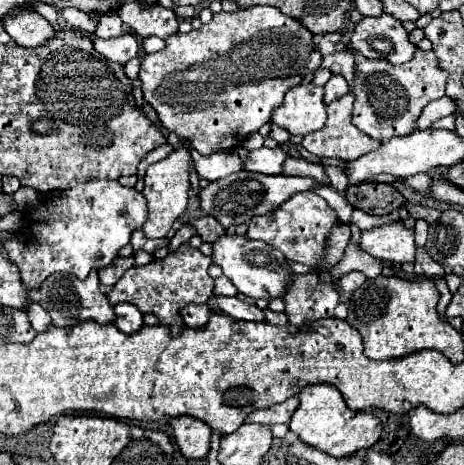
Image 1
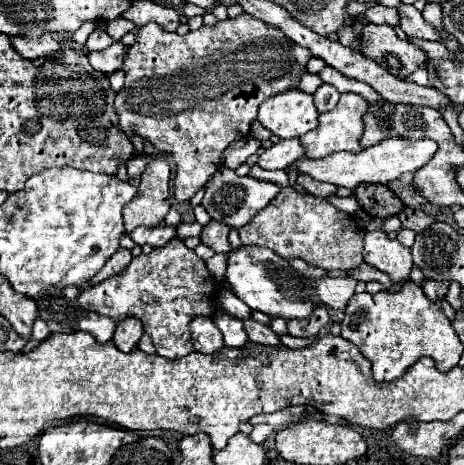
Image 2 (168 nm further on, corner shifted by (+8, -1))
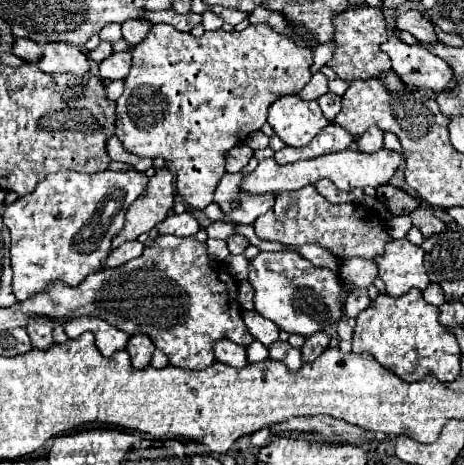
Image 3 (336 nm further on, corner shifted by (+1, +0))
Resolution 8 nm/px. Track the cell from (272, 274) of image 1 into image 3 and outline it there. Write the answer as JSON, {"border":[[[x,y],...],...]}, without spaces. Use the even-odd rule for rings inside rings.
{"border":[[[297,251],[259,253],[249,261],[249,283],[253,285],[255,311],[271,319],[287,333],[309,337],[311,333],[325,331],[331,323],[341,319],[339,305],[339,275],[329,269],[319,269]]]}

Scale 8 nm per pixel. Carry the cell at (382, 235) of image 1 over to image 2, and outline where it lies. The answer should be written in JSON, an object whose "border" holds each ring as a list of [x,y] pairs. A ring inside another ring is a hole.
{"border":[[[366,232],[364,236],[364,262],[386,272],[394,284],[410,282],[412,254],[410,248],[402,246],[398,240],[390,240],[386,232]]]}

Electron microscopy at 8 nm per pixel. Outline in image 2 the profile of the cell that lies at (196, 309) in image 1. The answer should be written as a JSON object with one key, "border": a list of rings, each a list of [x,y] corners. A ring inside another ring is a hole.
{"border":[[[194,318],[190,322],[190,330],[192,330],[192,342],[196,352],[214,354],[224,348],[222,332],[216,328],[216,324],[210,318]]]}

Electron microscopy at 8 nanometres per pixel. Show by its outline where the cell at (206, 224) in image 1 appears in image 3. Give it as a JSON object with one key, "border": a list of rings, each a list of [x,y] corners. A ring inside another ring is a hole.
{"border":[[[231,235],[231,237],[227,239],[227,247],[229,247],[229,251],[231,251],[233,255],[243,253],[243,249],[245,249],[247,245],[249,245],[249,243],[247,243],[247,239],[245,239],[243,235]]]}

